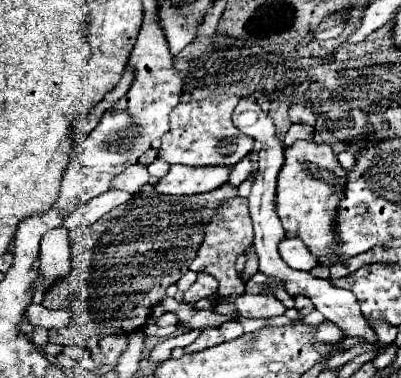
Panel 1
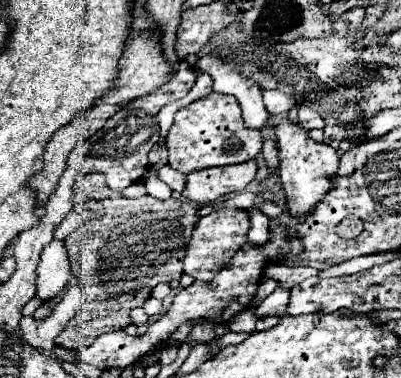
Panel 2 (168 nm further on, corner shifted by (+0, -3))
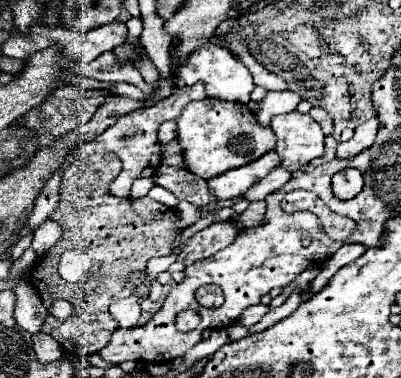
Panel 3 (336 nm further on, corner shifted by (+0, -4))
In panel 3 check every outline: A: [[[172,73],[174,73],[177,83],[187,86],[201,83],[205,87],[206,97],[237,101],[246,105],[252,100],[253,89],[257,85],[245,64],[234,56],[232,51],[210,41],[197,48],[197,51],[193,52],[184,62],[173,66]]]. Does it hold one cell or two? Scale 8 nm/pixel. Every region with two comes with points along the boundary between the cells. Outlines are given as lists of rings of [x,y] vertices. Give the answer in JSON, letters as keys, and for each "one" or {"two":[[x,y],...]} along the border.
{"A":"one"}

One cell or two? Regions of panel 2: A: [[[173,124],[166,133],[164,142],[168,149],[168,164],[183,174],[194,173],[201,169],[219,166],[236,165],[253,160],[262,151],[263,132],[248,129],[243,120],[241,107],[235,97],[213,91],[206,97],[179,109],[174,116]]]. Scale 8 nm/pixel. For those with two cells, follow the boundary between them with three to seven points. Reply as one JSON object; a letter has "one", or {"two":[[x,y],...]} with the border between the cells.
{"A":"one"}

